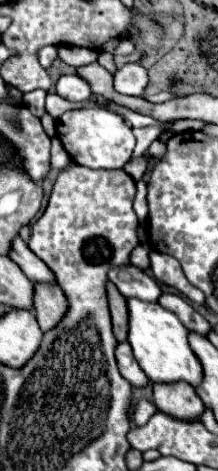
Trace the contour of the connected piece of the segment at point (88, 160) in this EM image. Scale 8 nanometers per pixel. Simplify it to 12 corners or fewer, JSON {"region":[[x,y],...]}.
{"region":[[104,107],[66,111],[56,133],[70,159],[122,169],[136,143]]}

